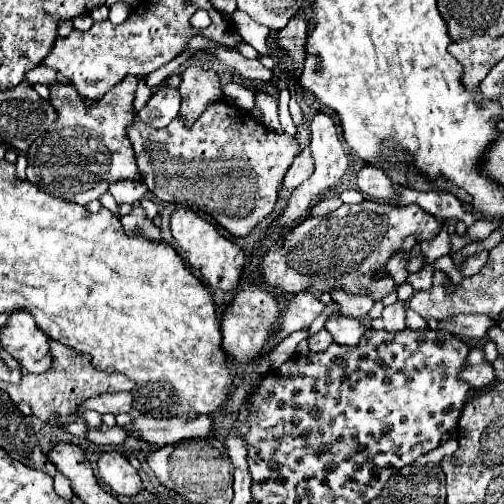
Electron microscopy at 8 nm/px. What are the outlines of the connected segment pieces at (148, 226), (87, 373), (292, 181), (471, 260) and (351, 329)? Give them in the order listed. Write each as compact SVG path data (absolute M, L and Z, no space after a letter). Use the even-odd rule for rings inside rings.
M134 204L132 212L126 214L126 216L122 216L120 220L122 220L122 226L128 232L134 232L134 228L136 228L136 230L142 232L142 236L148 236L152 240L160 240L162 238L160 230L152 224L152 220L146 216L146 212L144 212L144 208L140 204Z
M50 340L50 353L53 363L50 372L44 374L24 374L20 384L4 384L4 390L8 396L18 404L26 402L34 414L42 420L48 422L50 418L58 416L64 424L70 424L74 416L82 416L78 406L88 400L90 396L96 394L106 394L106 392L122 392L122 390L132 390L132 382L124 374L108 374L90 364L90 356L84 353L78 353L73 348ZM64 374L64 378L60 376Z
M306 148L294 158L292 166L288 168L288 172L284 176L284 186L288 186L288 188L300 186L304 180L308 180L308 176L312 176L312 172L314 172L314 162L312 162L310 148Z
M478 252L474 256L464 258L464 262L460 264L462 276L474 276L476 272L480 272L480 268L486 264L486 260L488 260L488 252Z
M342 314L326 318L324 328L334 336L334 342L348 344L348 346L356 346L360 336L366 330L366 326L358 318L348 318L348 316L342 316Z

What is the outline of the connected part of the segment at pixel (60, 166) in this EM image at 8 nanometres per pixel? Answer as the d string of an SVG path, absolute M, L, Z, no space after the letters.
M126 76L102 100L98 100L94 106L88 106L70 84L50 84L50 104L58 112L58 118L52 122L48 132L30 146L26 154L28 182L50 196L84 206L108 192L108 184L112 184L112 180L140 180L142 174L136 166L134 150L126 136L126 130L134 120L132 96L136 86L138 78Z

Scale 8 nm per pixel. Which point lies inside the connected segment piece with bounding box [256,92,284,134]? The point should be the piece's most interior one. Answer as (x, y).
(269, 104)

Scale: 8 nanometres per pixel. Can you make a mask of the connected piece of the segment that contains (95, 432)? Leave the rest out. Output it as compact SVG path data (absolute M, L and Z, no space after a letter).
M100 424L100 428L88 426L88 434L86 434L86 440L96 446L120 446L126 438L128 438L128 432L124 432L120 426L108 428L104 424Z

